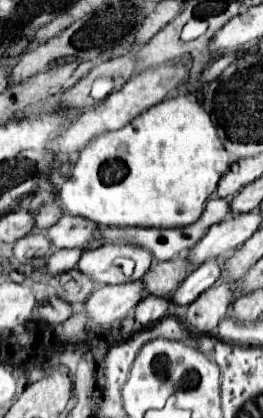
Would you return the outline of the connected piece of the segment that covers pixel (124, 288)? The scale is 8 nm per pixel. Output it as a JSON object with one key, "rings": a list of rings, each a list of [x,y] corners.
{"rings":[[[143,282],[99,286],[85,302],[89,310],[89,318],[99,326],[125,318],[127,312],[131,312],[137,306],[137,302],[141,302],[143,290],[145,290]]]}

